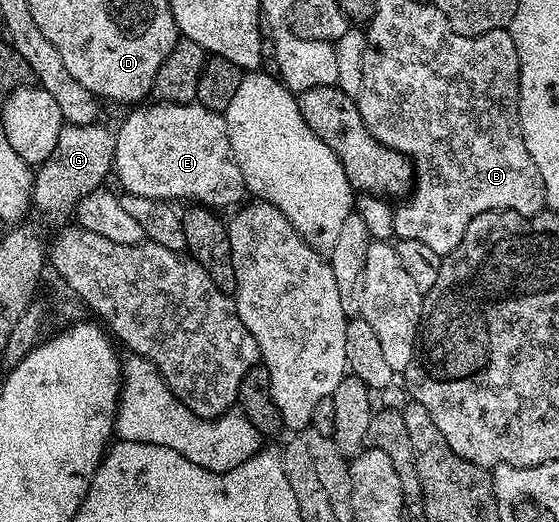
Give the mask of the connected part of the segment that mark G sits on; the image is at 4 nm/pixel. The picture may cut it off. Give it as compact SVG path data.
M102 123L92 125L63 124L60 139L56 139L56 151L48 155L48 159L37 166L34 174L34 196L32 205L42 213L51 213L54 217L62 217L65 213L73 214L81 197L87 197L92 191L103 188L102 181L112 173L114 164L114 133L106 130Z

